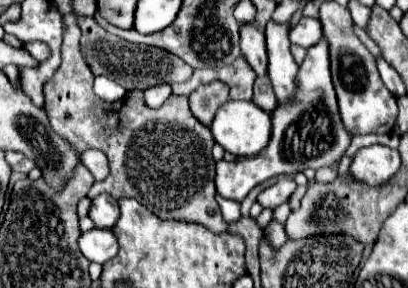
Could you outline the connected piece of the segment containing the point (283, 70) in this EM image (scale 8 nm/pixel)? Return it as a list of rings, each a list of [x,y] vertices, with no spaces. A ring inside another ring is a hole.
[[[268,21],[264,27],[268,51],[268,77],[272,81],[278,101],[288,101],[288,97],[292,97],[294,75],[298,71],[298,65],[290,53],[288,27],[290,23],[276,23],[276,21]]]

